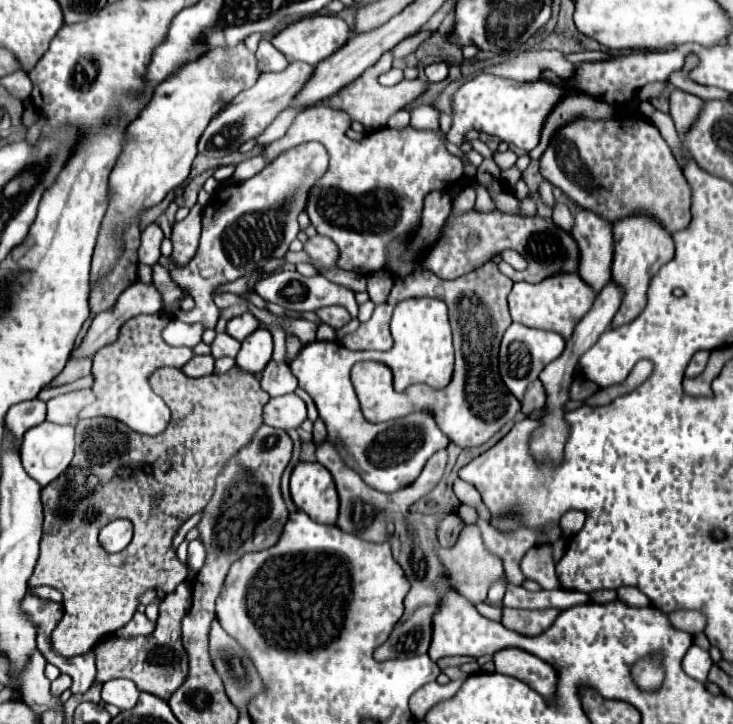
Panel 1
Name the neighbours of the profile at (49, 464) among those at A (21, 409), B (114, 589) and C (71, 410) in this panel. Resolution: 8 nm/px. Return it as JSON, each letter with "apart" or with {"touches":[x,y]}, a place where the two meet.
{"A":{"touches":[29,428]},"B":{"touches":[71,459]},"C":{"touches":[59,423]}}

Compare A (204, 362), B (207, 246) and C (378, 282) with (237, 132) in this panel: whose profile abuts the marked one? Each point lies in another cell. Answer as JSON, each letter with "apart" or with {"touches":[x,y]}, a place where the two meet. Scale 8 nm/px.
{"A":"apart","B":"apart","C":"apart"}

